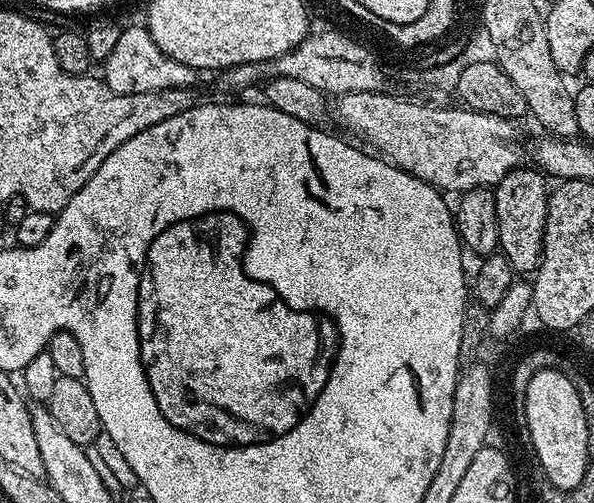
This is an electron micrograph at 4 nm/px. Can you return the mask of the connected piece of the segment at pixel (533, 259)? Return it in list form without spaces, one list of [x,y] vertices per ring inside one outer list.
[[[522,165],[515,171],[509,171],[507,177],[503,177],[503,181],[499,181],[493,191],[495,213],[499,221],[499,251],[507,257],[507,261],[511,261],[513,270],[517,273],[536,272],[541,263],[551,194],[550,184],[545,184],[546,176],[540,170],[528,166]]]

